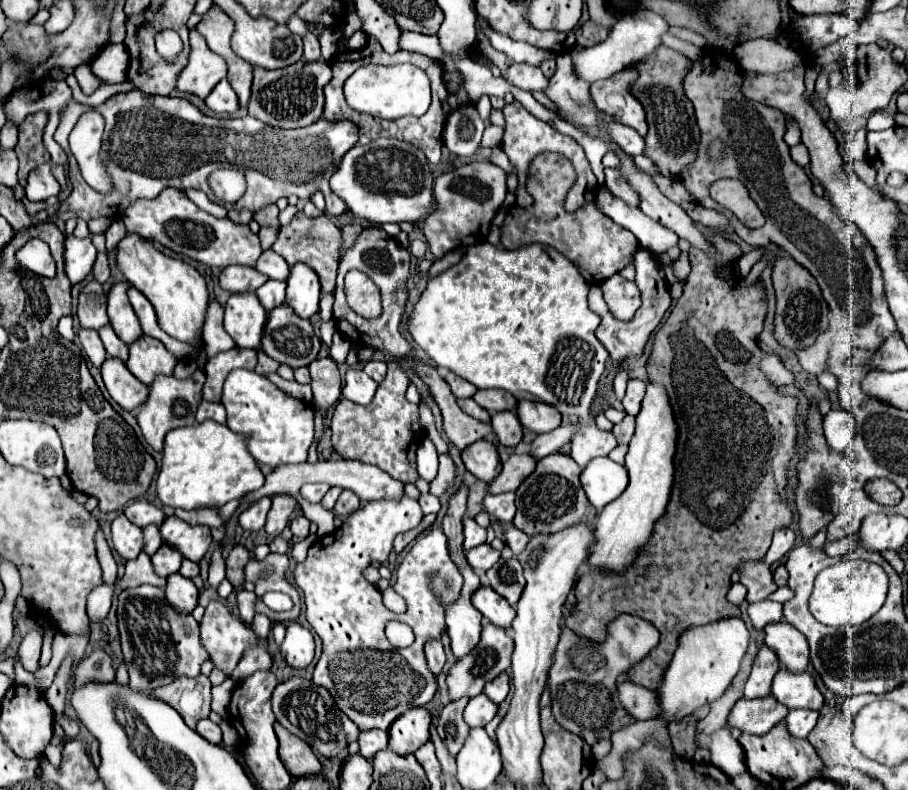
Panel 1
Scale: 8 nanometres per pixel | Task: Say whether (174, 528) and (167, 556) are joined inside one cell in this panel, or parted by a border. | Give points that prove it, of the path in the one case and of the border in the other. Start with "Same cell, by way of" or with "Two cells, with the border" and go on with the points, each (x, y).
Two cells, with the border (164, 543), (169, 544), (169, 546), (172, 546), (173, 548), (176, 548), (178, 550), (178, 553), (181, 553), (184, 556), (184, 559)

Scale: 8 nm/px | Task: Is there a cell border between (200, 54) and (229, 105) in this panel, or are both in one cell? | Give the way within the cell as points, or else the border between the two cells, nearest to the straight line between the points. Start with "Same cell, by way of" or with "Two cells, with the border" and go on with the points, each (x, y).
Two cells, with the border (204, 99), (223, 78), (227, 77)

